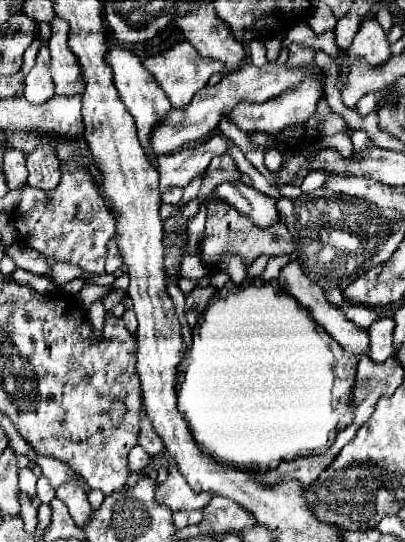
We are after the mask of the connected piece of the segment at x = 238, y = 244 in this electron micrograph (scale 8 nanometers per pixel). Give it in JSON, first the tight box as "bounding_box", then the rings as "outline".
{"bounding_box":[200,202,294,270],"outline":[[[208,202],[206,208],[208,208],[208,218],[206,218],[206,232],[200,242],[200,260],[208,270],[216,270],[218,262],[228,252],[238,254],[246,266],[250,266],[260,254],[284,256],[294,252],[294,242],[284,224],[274,226],[274,230],[258,230],[258,226],[250,222],[250,218],[242,218],[242,214],[238,214],[226,202]]]}

